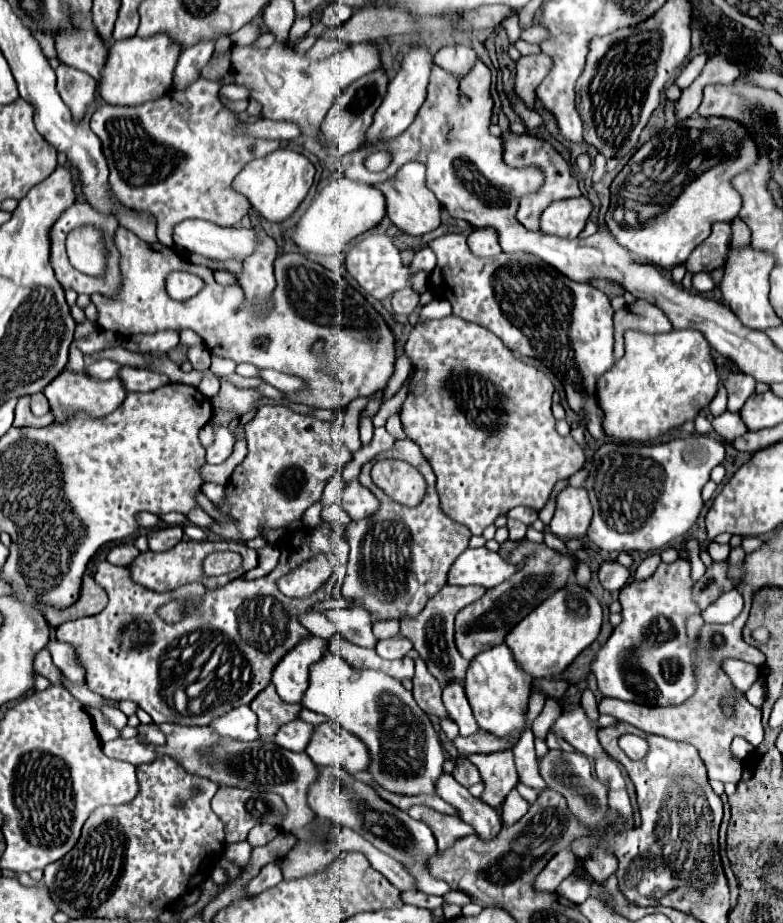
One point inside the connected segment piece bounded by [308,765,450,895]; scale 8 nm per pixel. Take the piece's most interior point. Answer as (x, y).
(358, 806)

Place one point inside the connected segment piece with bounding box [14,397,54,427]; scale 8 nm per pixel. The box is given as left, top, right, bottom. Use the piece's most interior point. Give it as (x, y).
(24, 418)

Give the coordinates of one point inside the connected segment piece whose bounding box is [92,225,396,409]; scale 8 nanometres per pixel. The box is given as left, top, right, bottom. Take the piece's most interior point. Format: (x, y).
(361, 359)

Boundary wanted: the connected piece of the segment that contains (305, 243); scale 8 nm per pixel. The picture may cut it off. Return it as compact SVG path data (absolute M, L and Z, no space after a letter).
M340 177L330 185L326 185L316 195L308 211L296 223L292 231L292 239L302 253L342 257L348 251L350 243L358 235L374 229L384 215L386 215L386 201L384 201L384 195L374 185Z

